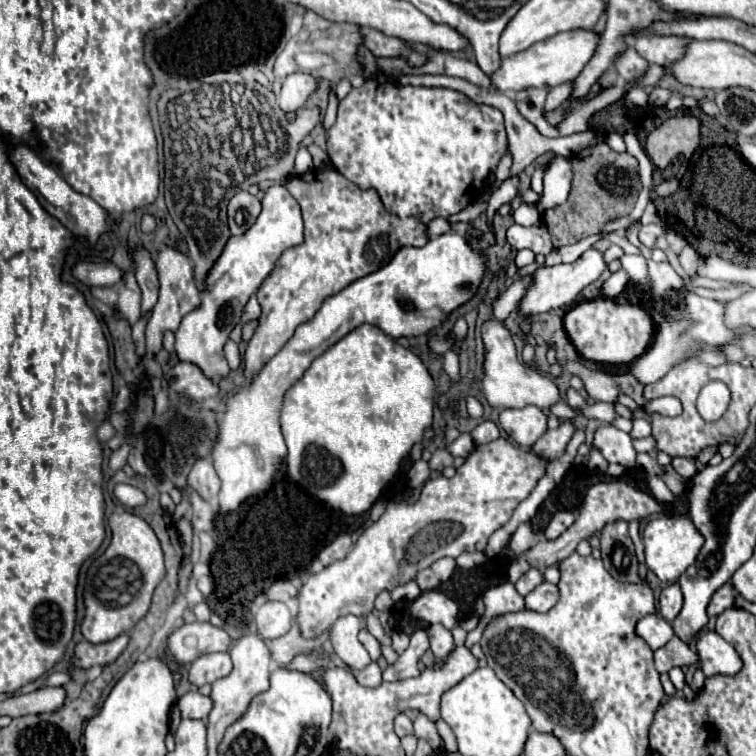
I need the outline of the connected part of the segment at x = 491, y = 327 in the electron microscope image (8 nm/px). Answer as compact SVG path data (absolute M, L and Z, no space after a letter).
M492 318L482 324L482 342L484 342L484 378L482 378L482 392L492 408L524 408L524 406L538 406L550 408L558 402L558 388L550 376L538 374L532 366L518 362L516 346L512 334L504 326L504 322Z

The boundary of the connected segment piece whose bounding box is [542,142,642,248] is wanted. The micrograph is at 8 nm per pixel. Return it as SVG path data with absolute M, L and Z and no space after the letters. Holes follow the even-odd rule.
M600 142L592 148L586 148L572 156L572 190L564 204L556 208L548 208L542 214L542 220L552 236L554 248L562 248L570 242L578 242L584 236L598 234L606 220L626 216L638 198L640 178L638 178L638 162L630 154L616 154L610 150L606 142ZM600 176L600 182L598 182ZM608 202L618 202L616 206L608 206Z

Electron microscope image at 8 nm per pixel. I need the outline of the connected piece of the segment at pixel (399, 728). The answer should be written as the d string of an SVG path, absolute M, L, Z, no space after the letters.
M398 714L394 726L396 726L396 734L398 734L400 738L404 738L406 734L414 734L414 730L412 730L412 720L410 720L406 714Z

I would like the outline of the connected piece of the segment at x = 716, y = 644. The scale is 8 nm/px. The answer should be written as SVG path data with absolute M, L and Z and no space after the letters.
M702 630L696 638L696 652L700 656L700 668L706 676L728 674L734 676L742 668L742 660L736 654L734 646L728 644L722 636L710 630Z

